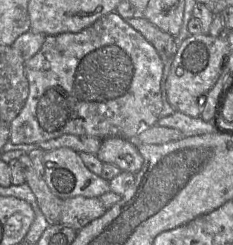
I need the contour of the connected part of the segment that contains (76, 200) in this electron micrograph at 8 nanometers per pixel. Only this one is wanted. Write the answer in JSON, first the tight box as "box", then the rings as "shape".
{"box":[61,196,107,229],"shape":[[[76,196],[64,200],[61,223],[81,229],[92,220],[102,216],[107,208],[99,197]]]}

